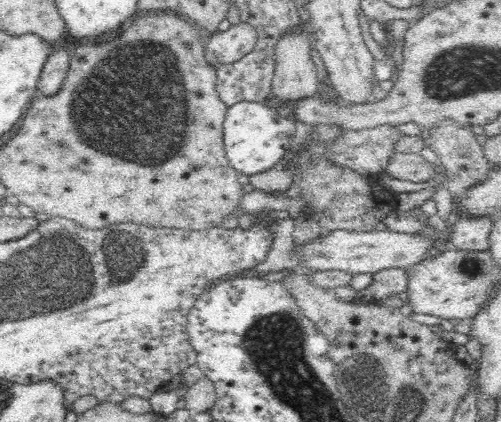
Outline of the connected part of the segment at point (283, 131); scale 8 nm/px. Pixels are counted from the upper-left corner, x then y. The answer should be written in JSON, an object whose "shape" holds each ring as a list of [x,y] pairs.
{"shape":[[[240,101],[228,106],[225,120],[225,152],[231,166],[241,174],[255,175],[281,163],[291,147],[296,132],[292,117],[283,117],[265,103]]]}

